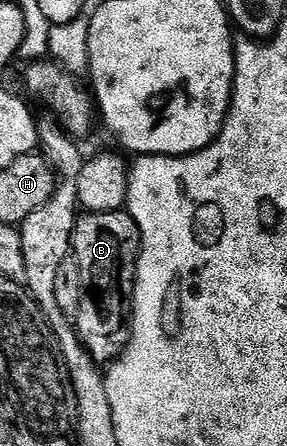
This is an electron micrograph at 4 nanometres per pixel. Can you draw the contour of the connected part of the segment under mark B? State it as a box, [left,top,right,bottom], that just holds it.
[71,212,140,364]

